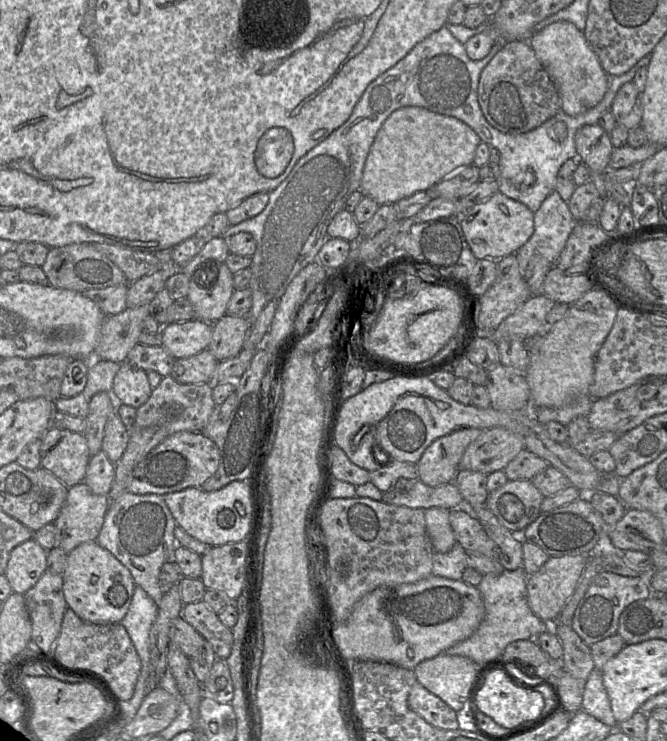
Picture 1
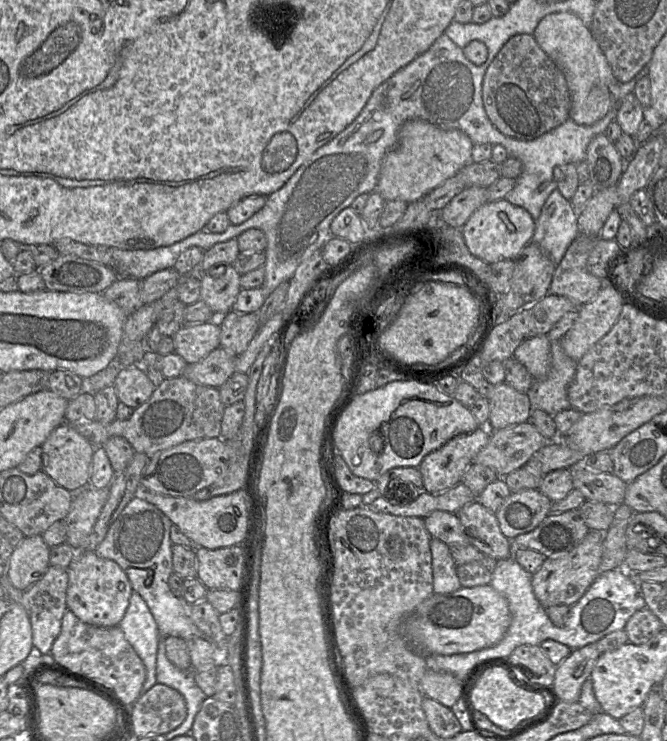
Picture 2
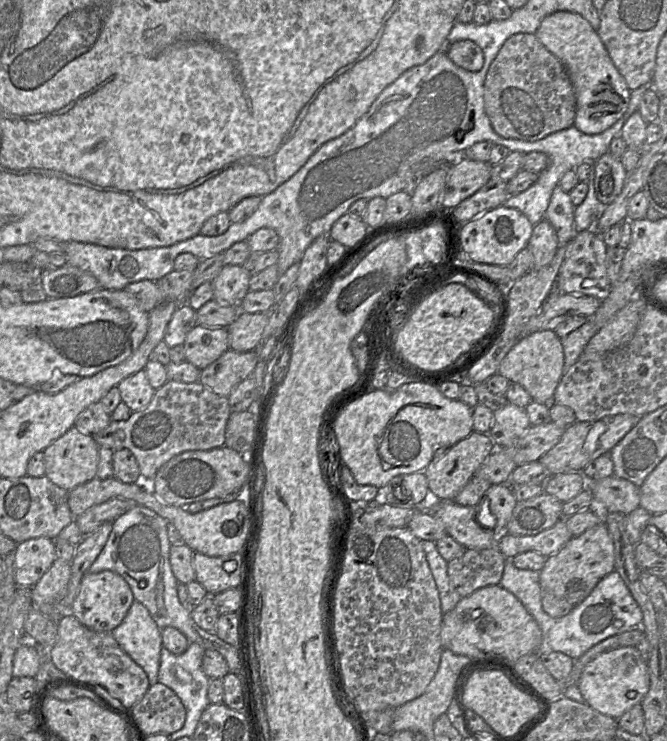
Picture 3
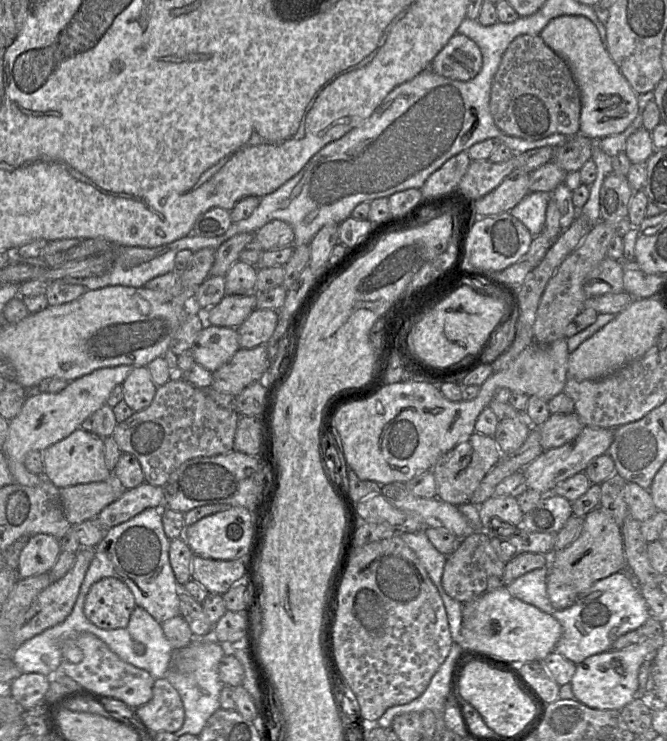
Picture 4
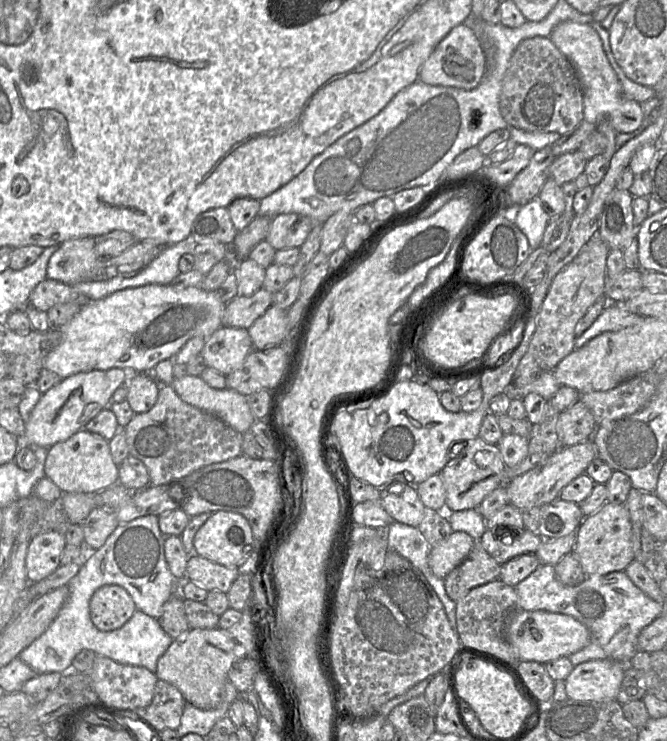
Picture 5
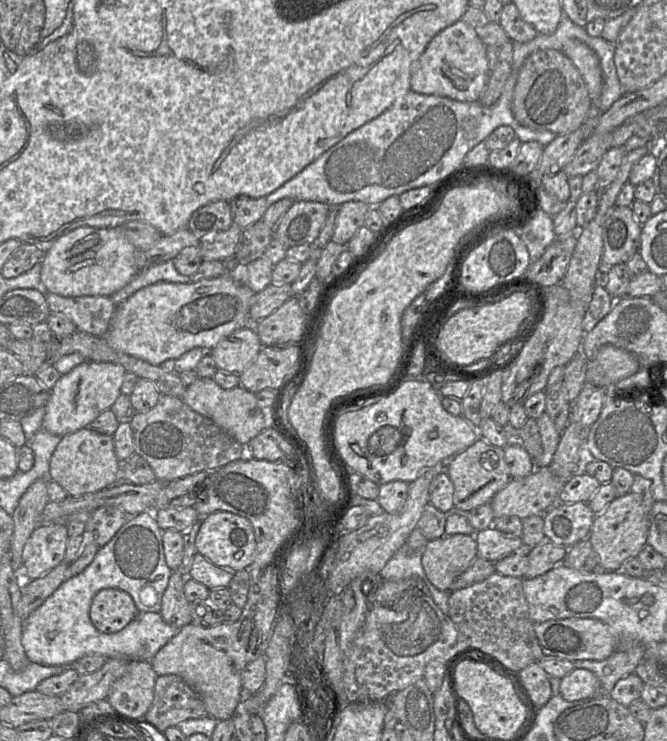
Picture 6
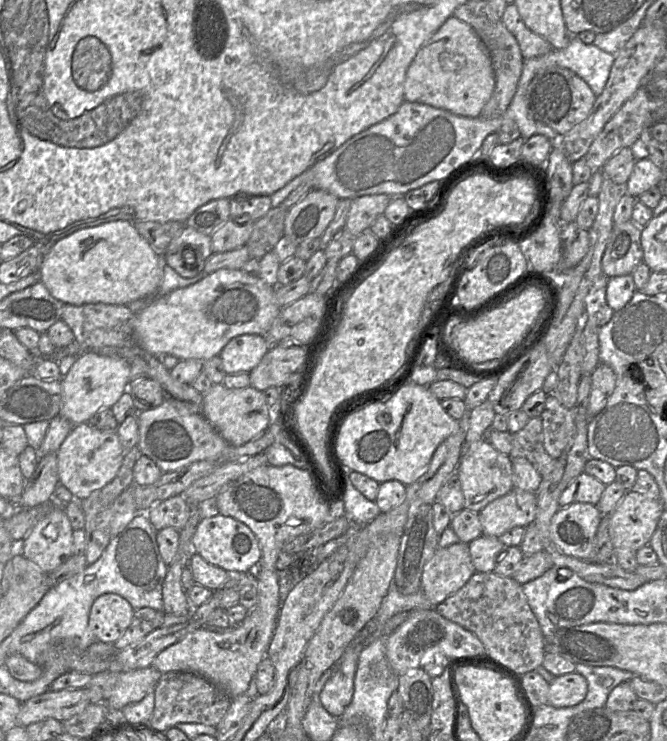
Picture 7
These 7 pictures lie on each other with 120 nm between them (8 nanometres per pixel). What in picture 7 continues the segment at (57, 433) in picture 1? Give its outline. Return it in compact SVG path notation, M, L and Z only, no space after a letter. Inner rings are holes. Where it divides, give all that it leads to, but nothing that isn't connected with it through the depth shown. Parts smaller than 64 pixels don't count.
M86 422L75 425L57 451L59 483L73 494L74 499L82 501L116 477L125 452L116 431L99 430Z

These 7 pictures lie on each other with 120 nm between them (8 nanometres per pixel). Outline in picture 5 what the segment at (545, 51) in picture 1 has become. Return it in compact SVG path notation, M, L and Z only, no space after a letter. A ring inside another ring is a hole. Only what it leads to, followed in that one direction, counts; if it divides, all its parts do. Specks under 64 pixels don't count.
M562 22L553 29L549 39L575 68L583 92L584 121L598 124L607 119L618 133L631 133L641 126L644 114L640 104L624 95L620 81L604 52L602 41L590 25Z

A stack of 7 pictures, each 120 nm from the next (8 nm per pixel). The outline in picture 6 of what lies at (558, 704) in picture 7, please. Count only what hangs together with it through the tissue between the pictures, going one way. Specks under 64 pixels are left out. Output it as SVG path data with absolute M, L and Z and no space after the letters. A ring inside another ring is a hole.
M575 668L560 680L560 696L569 702L590 700L599 688L597 676L586 669Z

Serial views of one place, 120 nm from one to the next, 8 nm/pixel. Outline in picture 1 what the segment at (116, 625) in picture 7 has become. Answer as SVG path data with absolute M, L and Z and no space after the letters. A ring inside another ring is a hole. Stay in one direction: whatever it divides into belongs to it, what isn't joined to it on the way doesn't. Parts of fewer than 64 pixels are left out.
M96 541L82 543L68 553L62 577L63 594L68 608L82 620L94 624L120 623L136 587L129 569Z

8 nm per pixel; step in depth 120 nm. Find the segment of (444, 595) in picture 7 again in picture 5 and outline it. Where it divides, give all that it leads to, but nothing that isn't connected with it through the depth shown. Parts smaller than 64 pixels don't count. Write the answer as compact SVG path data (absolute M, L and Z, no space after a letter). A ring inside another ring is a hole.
M463 531L452 532L446 539L432 546L428 563L432 572L444 579L469 555L474 539Z

